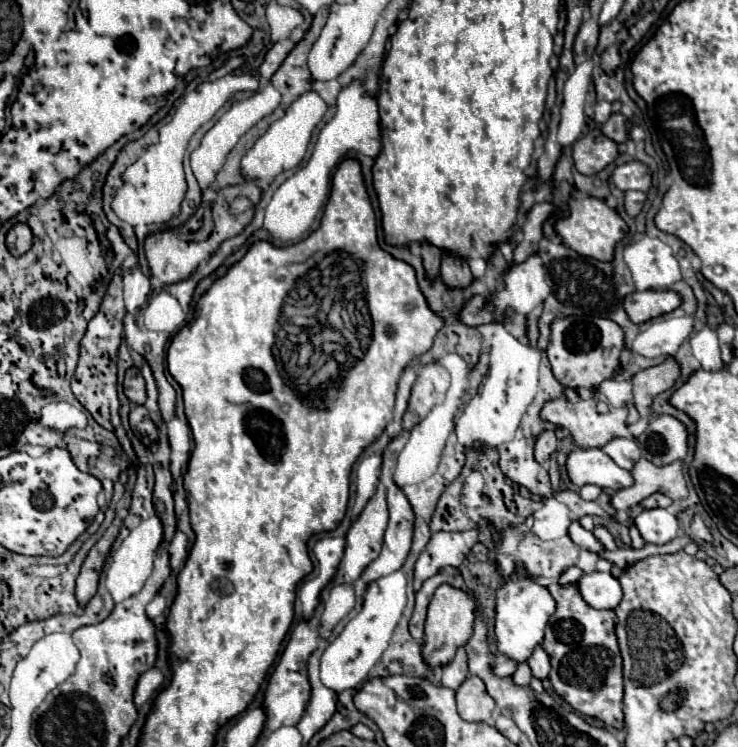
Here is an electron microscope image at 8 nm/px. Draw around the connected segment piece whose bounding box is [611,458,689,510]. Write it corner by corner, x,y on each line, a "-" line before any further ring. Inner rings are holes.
641,458
631,470
631,474
635,478
635,484
631,488
619,490
611,500
611,504
617,510
631,508
655,492
661,492
673,500
687,498
689,494
683,476
683,462
673,462
669,466
655,466
645,458

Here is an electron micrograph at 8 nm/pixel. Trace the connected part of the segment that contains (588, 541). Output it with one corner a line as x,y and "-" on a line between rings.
573,522
573,524
571,524
569,536
571,536
571,540
573,540
579,548
583,548
583,550
589,550
589,552
595,552
595,554
601,554
601,552
605,550
603,544
593,536
593,532
583,530
583,526
579,526
579,522

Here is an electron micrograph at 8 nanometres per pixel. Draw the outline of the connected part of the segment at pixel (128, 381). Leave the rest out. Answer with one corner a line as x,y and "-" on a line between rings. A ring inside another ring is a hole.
131,368
127,370
125,374
125,382
123,382
123,390
129,398
129,402
133,404
145,404
145,382
143,382
143,376
139,374
137,368

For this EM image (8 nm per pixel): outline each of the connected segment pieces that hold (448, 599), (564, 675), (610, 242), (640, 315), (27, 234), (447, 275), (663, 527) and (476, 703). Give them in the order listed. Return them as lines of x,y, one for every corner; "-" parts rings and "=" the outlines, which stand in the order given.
441,584
427,608
427,620
425,620
425,638
423,638
423,660
429,668
439,668
449,664
455,658
457,648
465,646
467,640
473,634
473,608
475,608
475,598
467,594
461,588
453,588
449,584
=
551,584
549,592
557,600
557,610
549,620
549,630
545,630
543,648
551,658
549,680
555,692
577,712
623,728
623,670
615,638
615,612
587,606
575,584
=
579,198
579,200
571,200
569,202
569,216
557,220
555,230
557,234
563,238
563,242
573,248
577,254
583,254
587,258
595,258
601,262
611,262
613,260
613,252
615,252
615,244
627,234
627,224
623,222
623,218
611,210
603,200
599,198
=
645,290
631,292
625,298
625,310
635,324
653,320
657,316
669,314
681,306
681,296
673,290
=
15,224
7,234
7,248
13,256
23,256
33,244
33,234
27,224
=
445,252
441,264
441,280
445,282
447,288
467,288
473,282
473,274
465,260
=
653,508
653,510
643,510
635,518
635,526
641,532
643,540
649,544
667,544
679,534
677,518
665,510
665,508
=
469,676
455,692
459,716
467,722
487,720
495,710
495,700
487,694
485,684
477,676

